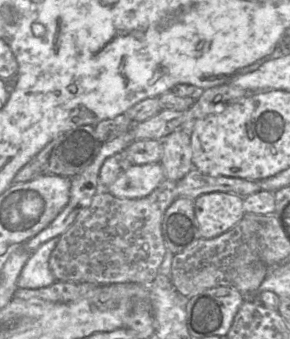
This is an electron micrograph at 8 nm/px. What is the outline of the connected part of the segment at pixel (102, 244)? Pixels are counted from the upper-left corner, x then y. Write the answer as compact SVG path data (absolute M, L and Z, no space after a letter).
M192 169L182 179L163 181L151 194L140 199L118 198L100 190L90 205L83 209L73 224L59 236L58 243L49 258L49 268L56 281L89 282L107 285L113 283L138 283L149 286L159 274L159 267L167 252L162 236L162 218L168 207L178 198L195 199L212 192L232 193L243 198L261 191L260 181L224 176L210 176Z

